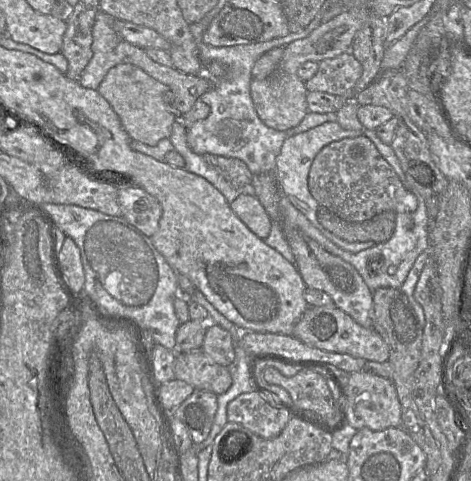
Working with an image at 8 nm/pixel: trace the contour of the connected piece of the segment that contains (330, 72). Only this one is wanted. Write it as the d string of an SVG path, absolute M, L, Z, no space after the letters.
M350 52L319 62L316 74L305 82L308 92L320 91L348 96L362 76L362 66Z

